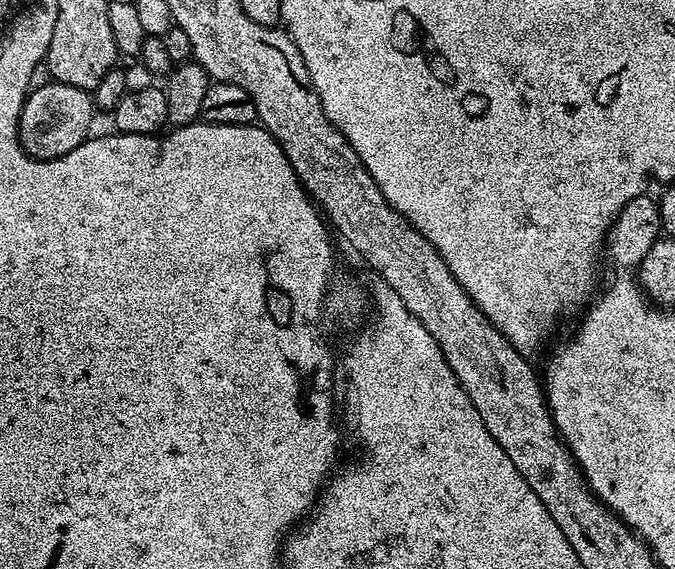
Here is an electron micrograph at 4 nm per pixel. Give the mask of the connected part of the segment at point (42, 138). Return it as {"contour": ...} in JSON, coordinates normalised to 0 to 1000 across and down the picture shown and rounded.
{"contour":[[[81,144],[43,160],[30,202],[30,255],[53,281],[79,281],[104,271],[132,244],[139,176],[126,156]]]}

